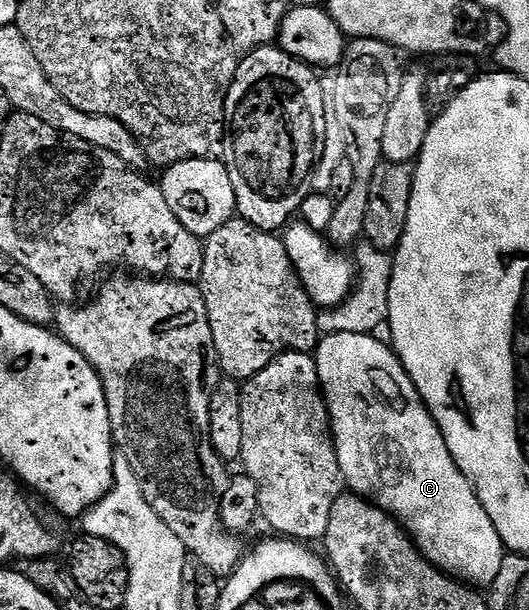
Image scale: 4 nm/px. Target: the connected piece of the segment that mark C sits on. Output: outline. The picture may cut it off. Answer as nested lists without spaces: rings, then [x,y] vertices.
[[[328,334],[320,337],[313,351],[346,489],[390,514],[432,566],[472,588],[489,588],[497,580],[505,557],[501,536],[497,536],[497,528],[493,528],[493,520],[489,520],[489,512],[485,512],[469,480],[457,468],[441,428],[427,411],[394,349],[377,339],[375,334]]]

